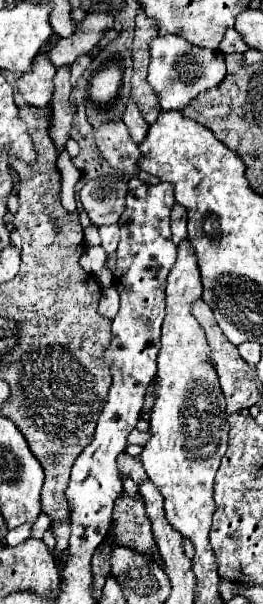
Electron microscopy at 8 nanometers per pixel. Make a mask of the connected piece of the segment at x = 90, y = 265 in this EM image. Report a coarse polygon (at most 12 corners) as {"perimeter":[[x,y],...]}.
{"perimeter":[[103,246],[87,248],[81,256],[81,266],[97,274],[105,264]]}

